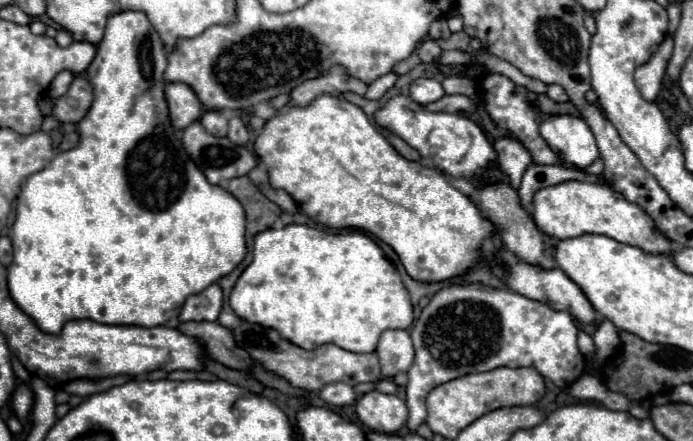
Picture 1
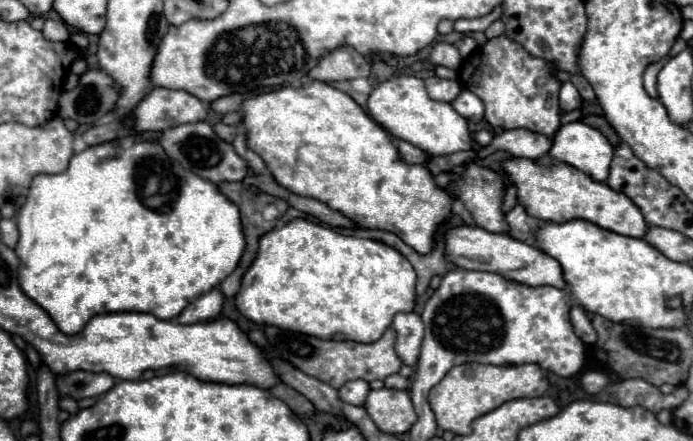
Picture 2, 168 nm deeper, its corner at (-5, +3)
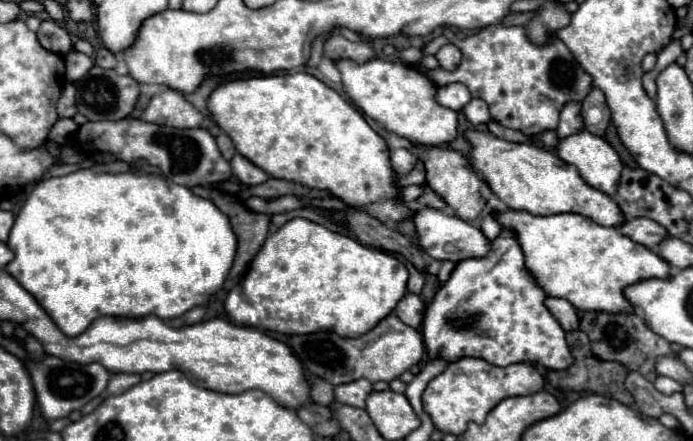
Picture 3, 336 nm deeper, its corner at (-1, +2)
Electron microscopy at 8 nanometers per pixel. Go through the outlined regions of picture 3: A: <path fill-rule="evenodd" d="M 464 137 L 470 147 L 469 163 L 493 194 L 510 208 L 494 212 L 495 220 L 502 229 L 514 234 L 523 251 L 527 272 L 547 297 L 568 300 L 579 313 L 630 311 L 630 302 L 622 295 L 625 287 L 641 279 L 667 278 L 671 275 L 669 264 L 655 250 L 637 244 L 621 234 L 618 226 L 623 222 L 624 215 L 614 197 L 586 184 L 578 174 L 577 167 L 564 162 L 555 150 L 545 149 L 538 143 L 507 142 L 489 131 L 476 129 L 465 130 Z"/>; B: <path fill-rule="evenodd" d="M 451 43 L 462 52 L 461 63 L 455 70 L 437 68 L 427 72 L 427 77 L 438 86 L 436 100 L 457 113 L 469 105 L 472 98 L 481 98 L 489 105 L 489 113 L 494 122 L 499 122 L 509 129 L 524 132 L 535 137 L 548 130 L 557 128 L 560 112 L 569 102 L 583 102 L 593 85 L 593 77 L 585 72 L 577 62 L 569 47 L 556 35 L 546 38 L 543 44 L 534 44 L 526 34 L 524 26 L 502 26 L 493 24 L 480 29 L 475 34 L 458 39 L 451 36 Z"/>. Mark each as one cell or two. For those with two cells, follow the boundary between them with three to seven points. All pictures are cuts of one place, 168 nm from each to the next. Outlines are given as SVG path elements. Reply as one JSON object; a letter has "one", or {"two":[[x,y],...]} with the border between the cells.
{"A":{"two":[[510,209],[522,209],[534,215],[581,213],[596,223],[617,227]]},"B":{"two":[[438,87],[446,83],[458,81],[468,89],[473,97]]}}

